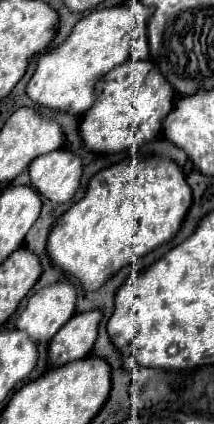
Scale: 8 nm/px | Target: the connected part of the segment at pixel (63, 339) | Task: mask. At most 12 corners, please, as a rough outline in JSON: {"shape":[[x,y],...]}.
{"shape":[[100,311],[76,313],[50,341],[48,361],[84,359],[96,341]]}

